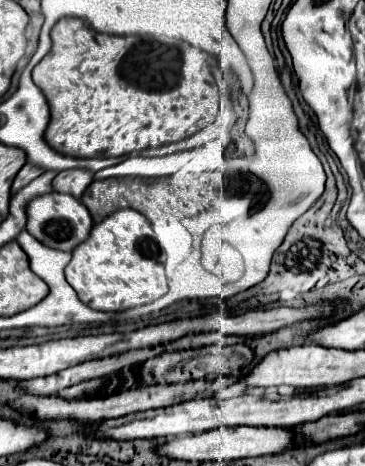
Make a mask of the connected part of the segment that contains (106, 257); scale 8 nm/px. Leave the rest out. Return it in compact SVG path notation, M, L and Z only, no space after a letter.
M131 208L117 210L93 226L89 238L73 250L65 276L83 304L103 312L143 306L167 292L165 264L159 256L159 246L153 240L151 224L143 214Z

